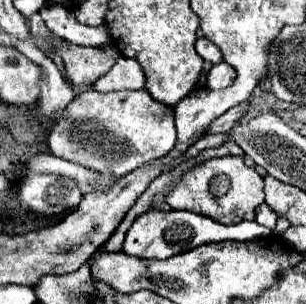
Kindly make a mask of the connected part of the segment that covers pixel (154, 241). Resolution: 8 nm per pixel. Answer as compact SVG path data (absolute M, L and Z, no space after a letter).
M149 211L135 219L131 229L127 231L123 253L139 257L139 259L169 259L183 251L191 251L203 243L217 243L217 241L253 241L259 237L271 235L271 229L257 225L255 221L237 223L237 225L221 225L205 215L197 215L191 211Z

